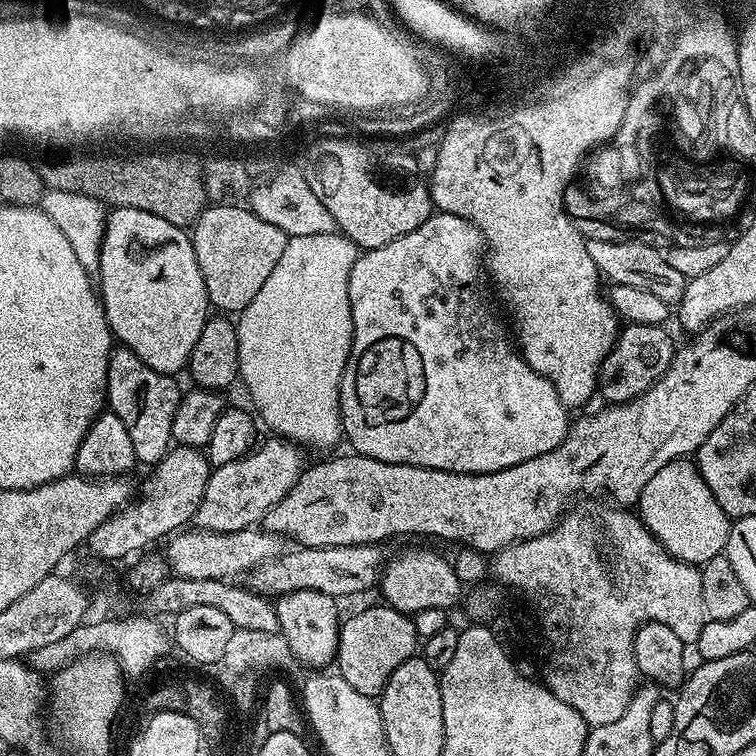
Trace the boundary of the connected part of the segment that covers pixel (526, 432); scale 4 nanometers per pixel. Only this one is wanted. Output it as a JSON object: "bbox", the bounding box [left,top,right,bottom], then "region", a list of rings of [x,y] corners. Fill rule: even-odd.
{"bbox":[340,211,570,472],"region":[[[433,211],[426,222],[418,226],[418,230],[410,230],[410,234],[394,238],[394,242],[386,242],[386,246],[369,248],[357,255],[348,283],[348,293],[352,299],[352,349],[344,367],[344,376],[340,379],[340,422],[343,435],[352,443],[353,453],[387,464],[409,464],[447,472],[497,472],[518,466],[518,462],[530,462],[530,458],[538,458],[563,442],[570,427],[570,410],[562,398],[558,398],[558,390],[552,383],[535,372],[520,355],[517,345],[510,339],[506,324],[504,329],[503,322],[496,317],[488,301],[488,292],[490,296],[486,283],[484,236],[475,224],[449,212]]]}

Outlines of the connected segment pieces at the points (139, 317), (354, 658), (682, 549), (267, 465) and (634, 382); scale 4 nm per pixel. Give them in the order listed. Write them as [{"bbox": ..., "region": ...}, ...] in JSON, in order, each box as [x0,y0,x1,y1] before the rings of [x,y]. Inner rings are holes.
[{"bbox":[98,207,210,376],"region":[[[113,207],[104,224],[100,247],[98,295],[113,337],[138,354],[150,370],[172,376],[187,369],[194,342],[198,342],[198,334],[202,334],[202,326],[210,318],[210,305],[202,270],[198,270],[198,258],[194,258],[192,238],[185,229],[146,210]]]},{"bbox":[335,602,418,698],"region":[[[377,602],[373,608],[364,608],[345,619],[340,626],[340,641],[336,651],[335,667],[358,694],[376,698],[384,691],[386,682],[402,662],[417,655],[418,637],[415,619],[409,613],[390,608]],[[417,643],[417,644],[416,644]],[[340,667],[340,668],[339,668]]]},{"bbox":[638,458,733,566],"region":[[[684,458],[662,466],[662,470],[646,482],[646,490],[642,490],[640,495],[638,515],[669,554],[697,566],[710,562],[710,558],[721,555],[727,549],[728,535],[733,526],[722,506],[718,506],[714,494],[710,494],[710,486],[706,486],[699,468]]]},{"bbox":[195,438,306,532],"region":[[[268,438],[263,442],[257,443],[251,452],[247,452],[242,458],[234,462],[217,464],[209,471],[208,481],[206,482],[206,494],[202,494],[202,502],[198,502],[196,511],[195,527],[202,531],[232,532],[244,531],[247,528],[255,529],[263,521],[264,516],[275,504],[286,496],[289,490],[298,482],[300,473],[306,467],[304,461],[305,453],[301,445],[292,443],[291,440],[283,438]]]},{"bbox":[599,324,674,404],"region":[[[628,324],[619,329],[610,354],[600,367],[599,395],[605,396],[608,404],[624,404],[628,400],[637,400],[643,392],[650,390],[670,366],[674,355],[674,343],[667,327],[655,324]]]}]

